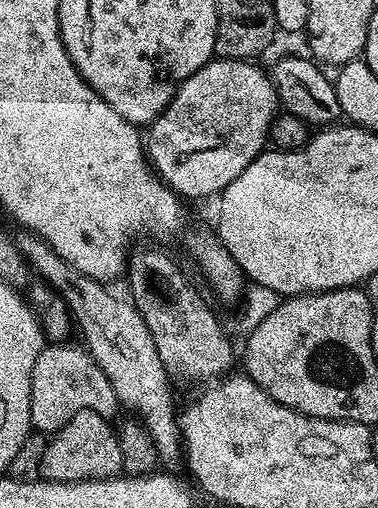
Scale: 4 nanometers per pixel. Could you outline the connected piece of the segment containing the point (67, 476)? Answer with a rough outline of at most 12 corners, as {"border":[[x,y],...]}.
{"border":[[81,410],[48,438],[50,482],[114,478],[117,431]]}

